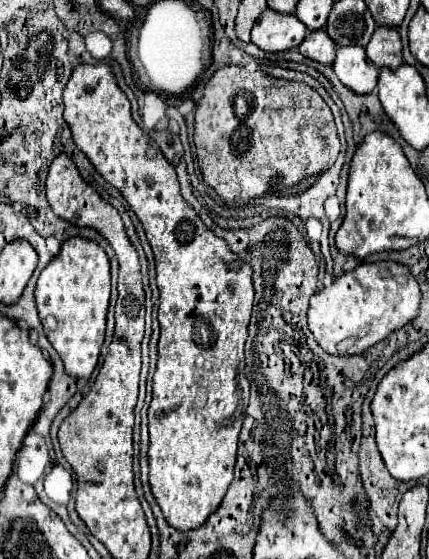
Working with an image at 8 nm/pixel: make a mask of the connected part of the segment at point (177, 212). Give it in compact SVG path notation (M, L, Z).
M78 65L64 89L64 119L72 129L78 149L90 159L96 171L114 185L140 223L156 257L156 279L160 289L160 341L158 363L152 379L152 403L148 409L150 433L150 487L166 517L178 531L202 527L212 511L222 503L236 463L236 443L242 427L242 411L248 403L248 379L244 375L244 343L248 335L254 287L252 267L244 265L228 251L220 237L214 237L182 199L176 171L166 161L158 145L150 145L146 133L130 115L130 101L118 87L110 65Z

